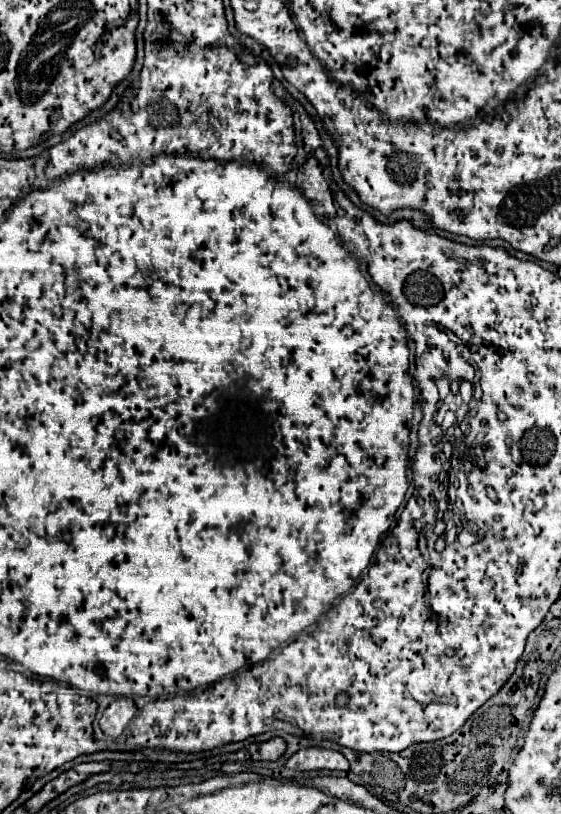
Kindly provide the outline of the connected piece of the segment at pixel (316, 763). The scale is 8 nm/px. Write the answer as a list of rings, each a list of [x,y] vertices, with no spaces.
[[[317,746],[301,748],[285,762],[285,766],[291,770],[349,770],[349,762],[341,752]]]

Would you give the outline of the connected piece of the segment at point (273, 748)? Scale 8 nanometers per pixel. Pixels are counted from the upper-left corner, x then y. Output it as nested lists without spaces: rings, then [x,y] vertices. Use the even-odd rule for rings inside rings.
[[[275,736],[267,742],[259,742],[259,744],[249,744],[247,746],[247,756],[251,760],[277,760],[283,752],[285,752],[285,740]]]

